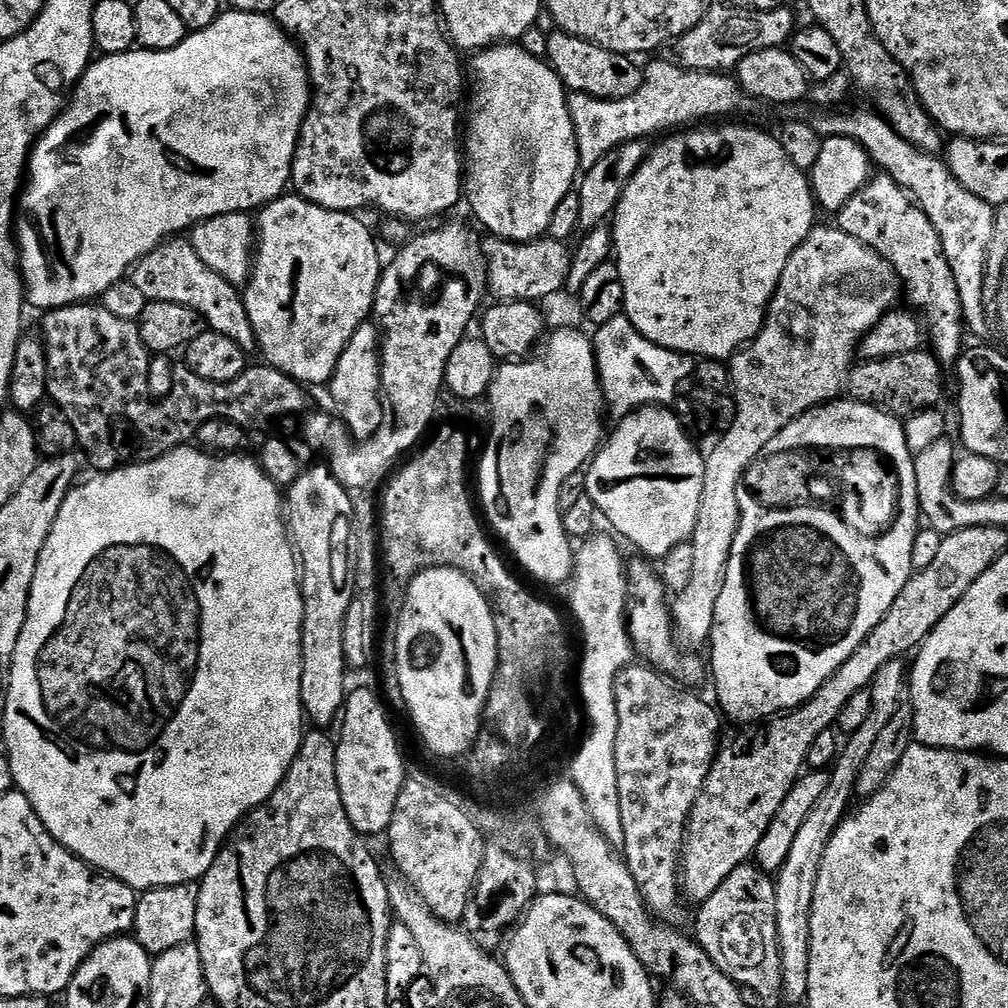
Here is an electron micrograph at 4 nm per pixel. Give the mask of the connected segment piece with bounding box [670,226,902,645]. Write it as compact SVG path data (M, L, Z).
M838 226L820 227L813 227L812 233L786 262L786 270L782 270L782 278L764 313L762 330L730 360L730 392L736 402L736 413L731 424L723 429L721 436L724 437L720 444L713 446L712 453L707 453L704 462L706 478L702 482L698 518L690 541L694 546L694 571L690 574L686 590L675 593L670 604L675 635L685 645L707 645L712 635L714 606L718 606L718 594L722 594L726 566L730 562L734 538L740 525L738 490L749 466L762 454L766 442L770 442L770 438L778 438L789 422L798 419L803 412L841 395L860 339L884 317L884 313L897 307L896 299L902 296L898 274L886 258Z

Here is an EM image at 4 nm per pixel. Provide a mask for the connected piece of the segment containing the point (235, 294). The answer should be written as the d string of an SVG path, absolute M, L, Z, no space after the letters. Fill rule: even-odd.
M191 239L165 240L130 269L130 278L149 301L182 302L182 306L198 310L211 331L226 334L226 338L234 338L234 342L238 342L244 352L251 353L257 347L255 326L250 322L241 289L222 274L210 270L210 266L206 266L206 262L202 262L202 258L198 258L193 250Z

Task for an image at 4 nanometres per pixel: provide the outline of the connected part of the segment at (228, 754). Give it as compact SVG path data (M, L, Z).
M181 446L153 460L133 462L105 471L103 474L96 474L93 480L73 487L66 502L62 502L62 510L58 510L58 518L54 518L54 526L50 530L50 538L46 538L46 546L42 546L42 554L28 599L28 617L22 626L18 646L12 655L10 673L12 685L9 686L8 697L4 700L4 744L8 747L6 755L10 762L13 785L23 792L30 806L34 806L38 818L46 826L48 833L62 847L70 849L84 863L92 865L93 868L109 876L116 877L122 883L129 884L131 888L137 890L196 882L207 874L216 860L216 855L224 847L229 833L253 808L266 803L270 794L278 790L290 766L295 762L298 750L304 741L306 717L302 706L302 630L304 629L304 596L300 593L302 569L286 527L286 516L282 511L281 489L253 457L251 460L244 455L213 454L199 446Z

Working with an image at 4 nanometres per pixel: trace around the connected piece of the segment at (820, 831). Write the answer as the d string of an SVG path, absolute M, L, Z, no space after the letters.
M903 659L891 660L890 662L886 662L886 666L882 666L878 670L878 674L876 675L876 677L874 677L870 685L870 691L872 693L872 701L870 702L870 718L866 718L866 722L862 722L862 726L858 726L858 730L854 730L852 733L850 733L847 739L843 741L842 747L840 749L840 755L836 757L834 763L831 765L830 771L828 772L828 785L826 786L826 790L822 790L822 794L818 798L818 802L814 802L814 807L810 809L810 814L807 818L804 819L804 821L802 821L802 826L800 827L800 829L798 829L798 835L794 837L794 847L792 847L792 849L790 850L790 855L787 856L786 862L782 862L780 871L775 873L774 879L776 881L776 889L774 890L774 910L776 911L776 922L778 924L778 950L780 951L780 957L782 958L782 995L783 999L787 1003L789 1003L789 1001L794 1004L798 1002L803 1003L807 999L810 970L810 938L812 937L812 935L810 934L810 914L812 913L812 902L814 900L814 886L816 885L816 882L818 880L818 870L820 869L820 862L824 857L824 850L830 842L830 838L836 832L837 826L840 825L841 821L844 820L845 816L849 815L850 809L853 807L852 796L854 797L854 793L856 792L856 779L860 777L860 771L862 770L862 766L866 766L866 758L870 758L870 750L874 746L874 741L878 739L878 734L882 734L882 730L886 726L886 722L890 722L890 718L894 718L894 710L898 710L898 706L900 705L900 703L902 703L902 696L900 696L900 694L903 692L903 690L905 693L906 690L906 668L904 672L904 663L905 661Z

